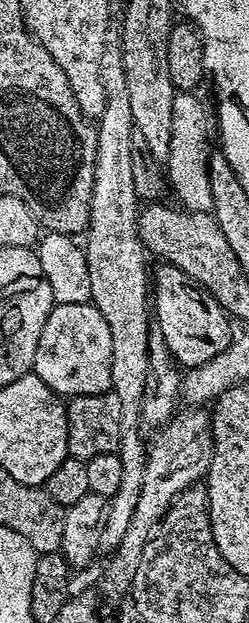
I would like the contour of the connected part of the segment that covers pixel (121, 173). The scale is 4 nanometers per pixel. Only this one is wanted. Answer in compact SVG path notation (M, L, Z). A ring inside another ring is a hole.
M109 45L105 47L102 53L102 89L106 91L106 101L102 113L98 116L98 126L96 128L96 136L98 137L98 149L96 150L96 168L94 169L94 189L92 190L92 204L90 205L90 217L88 219L88 229L86 238L88 244L83 244L86 263L89 265L90 273L90 293L92 294L91 304L98 309L98 313L102 313L102 317L106 317L106 325L110 325L110 337L112 338L112 390L116 392L118 401L122 401L122 433L120 434L120 450L118 452L122 461L122 481L118 484L118 493L114 493L114 497L110 500L108 508L110 509L110 517L106 517L106 526L102 532L102 541L100 542L100 550L104 553L115 552L120 546L122 537L126 537L126 529L130 529L130 517L134 517L134 505L138 505L138 497L142 493L142 477L146 477L146 457L148 449L146 439L140 436L141 428L138 424L141 422L140 404L144 402L144 396L150 387L150 372L148 369L148 337L150 328L148 328L148 319L150 323L150 266L144 258L146 252L140 234L136 228L136 216L138 214L138 198L134 189L133 182L133 162L131 161L131 133L134 130L132 126L132 114L130 113L130 89L126 89L126 69L122 61L122 53L119 46Z

